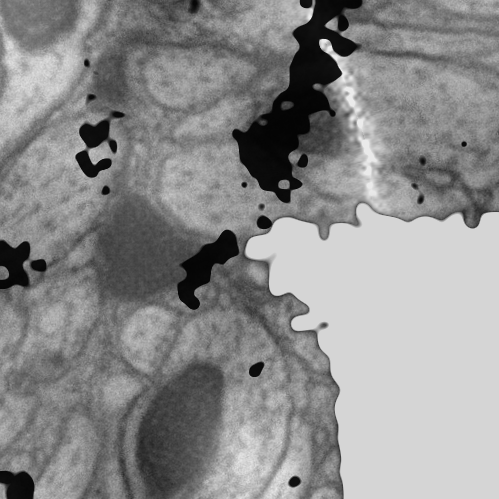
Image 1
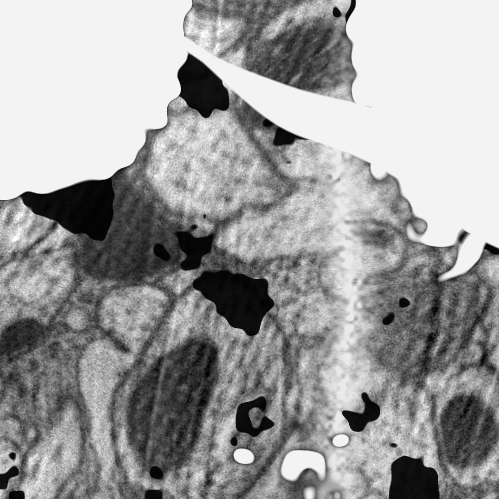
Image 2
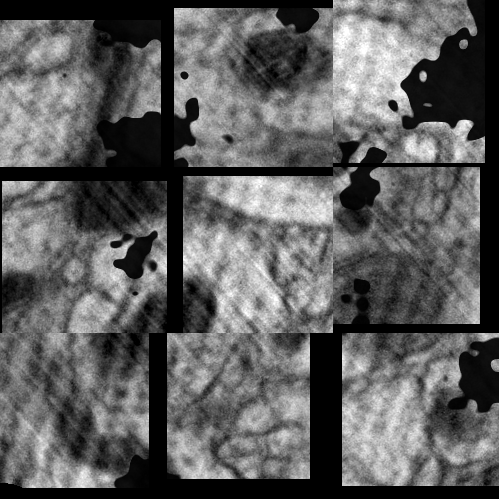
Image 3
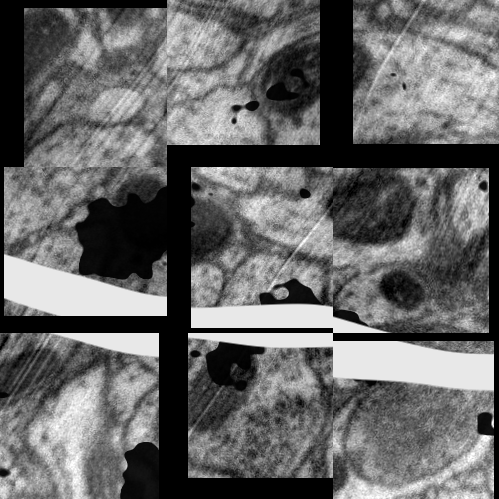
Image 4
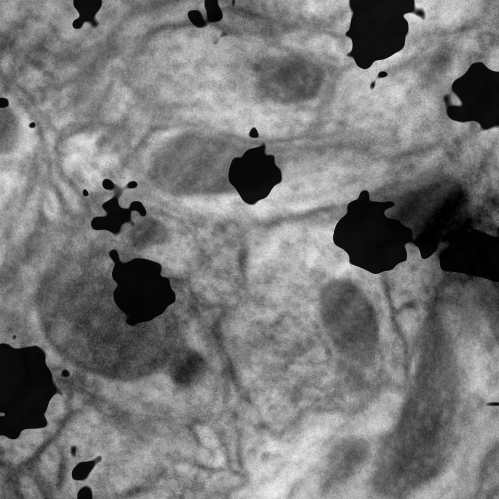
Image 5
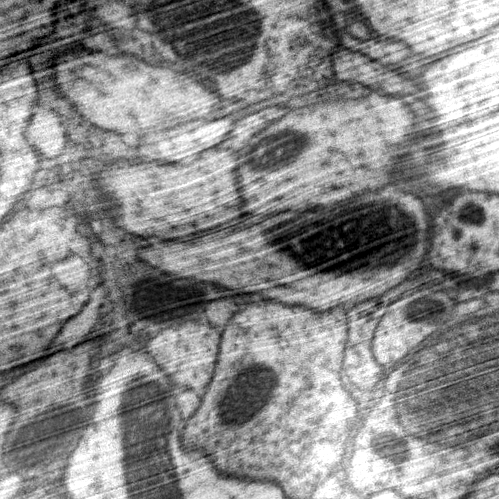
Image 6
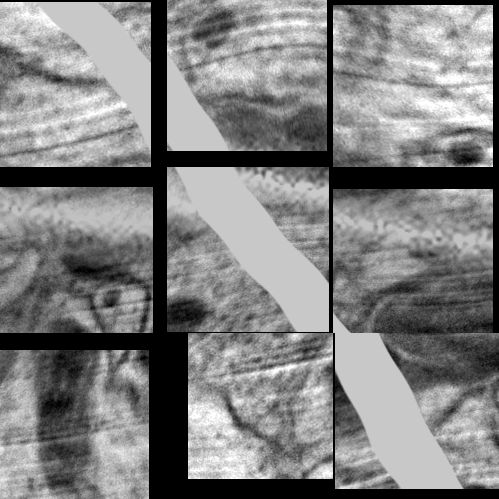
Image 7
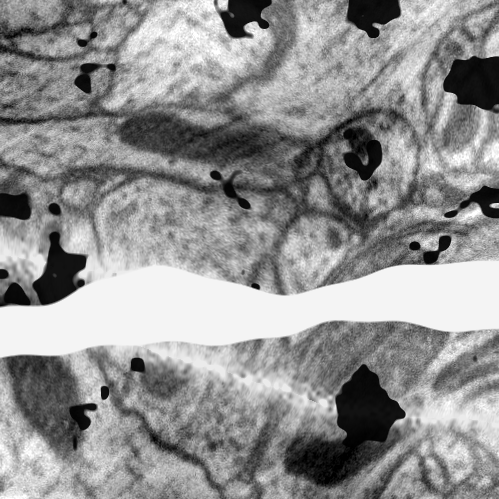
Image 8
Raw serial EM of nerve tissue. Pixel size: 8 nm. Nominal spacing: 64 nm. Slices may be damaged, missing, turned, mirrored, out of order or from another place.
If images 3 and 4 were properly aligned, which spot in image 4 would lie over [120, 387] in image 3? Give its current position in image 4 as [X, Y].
[200, 460]

